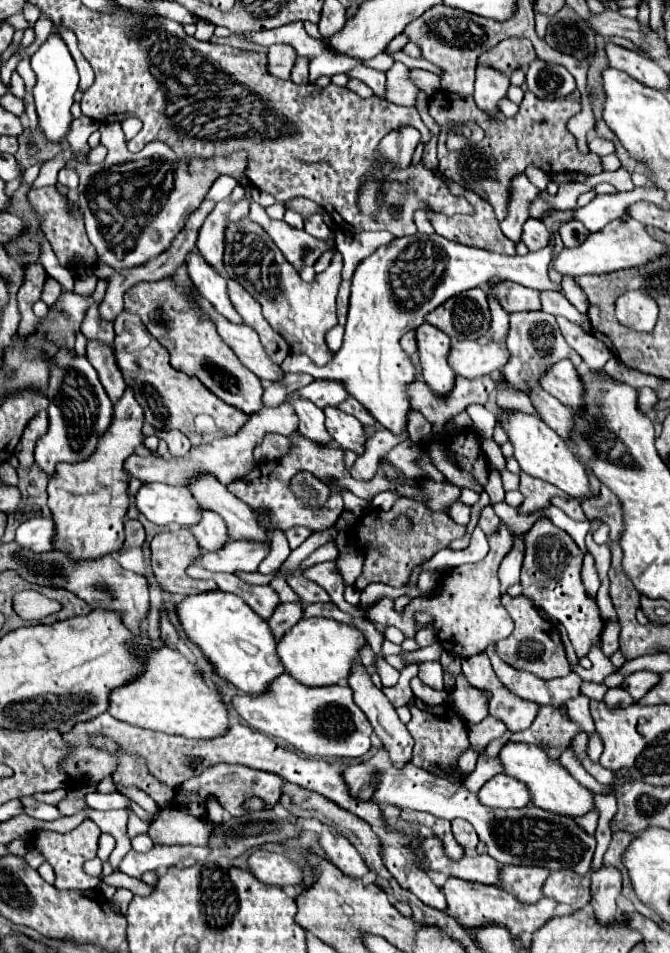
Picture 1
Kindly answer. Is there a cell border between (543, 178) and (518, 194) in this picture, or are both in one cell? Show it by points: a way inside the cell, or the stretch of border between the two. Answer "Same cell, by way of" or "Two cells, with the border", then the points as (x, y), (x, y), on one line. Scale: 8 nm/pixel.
Two cells, with the border (524, 173), (529, 178), (529, 181), (533, 185), (535, 185), (537, 189), (540, 190)

